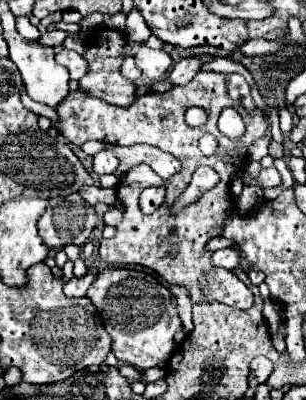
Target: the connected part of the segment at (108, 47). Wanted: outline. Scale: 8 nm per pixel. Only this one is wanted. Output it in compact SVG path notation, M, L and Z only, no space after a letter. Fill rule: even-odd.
M106 26L94 28L94 34L88 40L88 50L82 54L88 62L88 72L86 76L80 78L80 88L100 100L106 100L108 104L130 106L136 100L136 84L120 74L120 66L124 60L124 46L126 46L124 32Z

